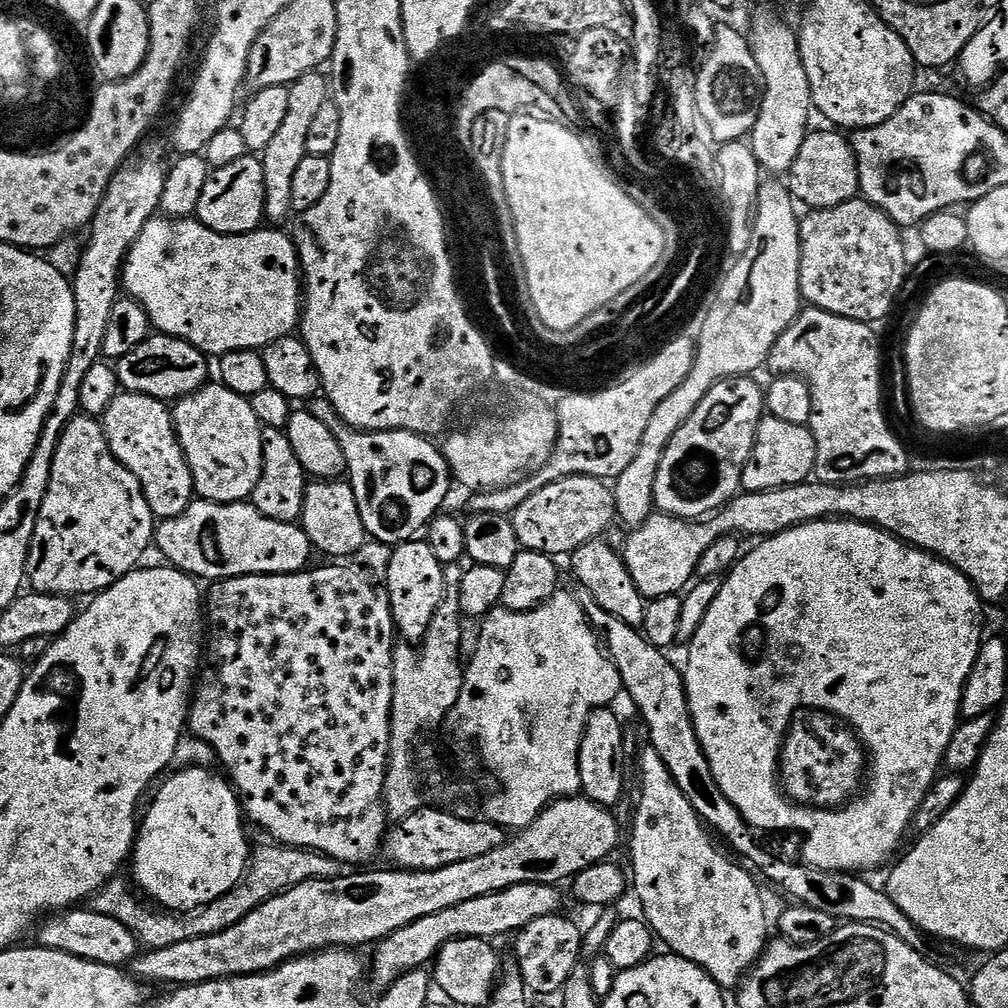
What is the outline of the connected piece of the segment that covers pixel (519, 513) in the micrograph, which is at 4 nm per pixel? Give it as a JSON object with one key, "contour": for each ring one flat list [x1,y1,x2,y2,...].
{"contour":[[567,476,532,492,530,498,510,515,521,549,543,552,553,558,567,557,586,542,603,537,610,524,615,522,615,491,593,476]]}

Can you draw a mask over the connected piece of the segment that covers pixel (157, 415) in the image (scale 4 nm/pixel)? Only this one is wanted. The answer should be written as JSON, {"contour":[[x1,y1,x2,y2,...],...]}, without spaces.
{"contour":[[121,391,102,418,110,450,138,478,146,502,157,521,173,520,194,503,192,471,176,437,174,412,165,401,137,392]]}

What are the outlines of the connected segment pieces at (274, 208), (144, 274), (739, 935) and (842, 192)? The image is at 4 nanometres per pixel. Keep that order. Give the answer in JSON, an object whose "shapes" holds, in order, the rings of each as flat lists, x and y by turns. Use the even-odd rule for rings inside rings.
{"shapes":[[[313,70,298,78,288,88,290,106,286,110,286,118,282,127,274,133,270,146,262,153,264,177,266,178,266,210,265,217,269,221,284,220,293,215,290,202,290,190,294,183,294,173,298,170,302,158,308,155,306,137,310,134,310,126,318,115,319,108,330,99,330,80,323,71]],[[157,214,142,226,142,234,138,234,138,242,134,242,124,259,122,273,122,288,131,299,144,307,148,315,148,323,157,333,166,336,177,336,179,340,190,342,199,352,212,358,219,358,232,351,257,351,262,350,270,342,283,336,291,336,297,331,302,315,302,273,300,259,296,253,296,242,287,231,275,232,274,229,264,226,254,232,247,232,244,236,227,236,218,234,206,227,201,220,195,218,169,218]],[[646,746,640,754,638,776,640,801,632,820,632,864,636,867,636,896,644,907,643,919,659,939,661,936,672,947,669,949,675,955,706,970,721,988,735,989,770,943,768,912,764,909,764,896,756,885,757,877,721,847,694,806,686,802,686,794,678,789,665,762,651,746]],[[840,130,828,131,832,132,809,131,802,142,802,150,798,150,798,158,794,158,794,166,786,174,786,183,793,201,801,205,804,203,808,210,845,204,848,200,857,199,860,192,856,155,849,137]]]}

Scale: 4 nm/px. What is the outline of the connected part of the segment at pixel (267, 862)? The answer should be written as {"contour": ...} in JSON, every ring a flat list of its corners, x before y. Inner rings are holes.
{"contour":[[268,842,265,848,260,848,257,852,255,849,251,853,247,873,233,892,227,892,221,900,216,900,207,908,199,909,195,914,165,914,145,903,138,895,137,889,127,879,124,881,120,880,121,878,113,878,102,885,100,891,92,897,90,908,98,914,106,914,106,918,122,922,122,926,133,932,145,949,165,948,174,946,174,942,186,942,190,938,209,936,226,930,242,922,246,914,253,912,271,896,277,896,280,892,298,886,302,882,333,880,341,875,341,872,342,865,339,860,331,860,329,856,324,856,320,852,309,852,303,848,289,848,283,844]]}

